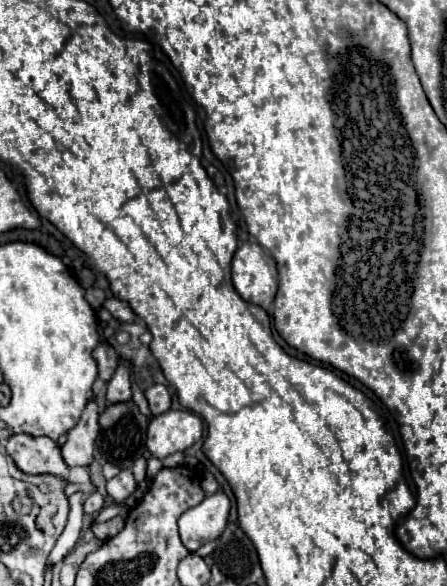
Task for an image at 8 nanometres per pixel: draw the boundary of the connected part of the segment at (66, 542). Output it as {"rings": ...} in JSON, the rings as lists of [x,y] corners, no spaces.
{"rings":[[[72,494],[70,496],[70,516],[68,516],[68,524],[64,528],[64,532],[60,534],[54,550],[50,552],[48,556],[48,564],[46,568],[52,570],[78,542],[80,538],[80,532],[82,532],[82,518],[84,518],[84,510],[82,510],[82,504],[80,504],[80,494]]]}

